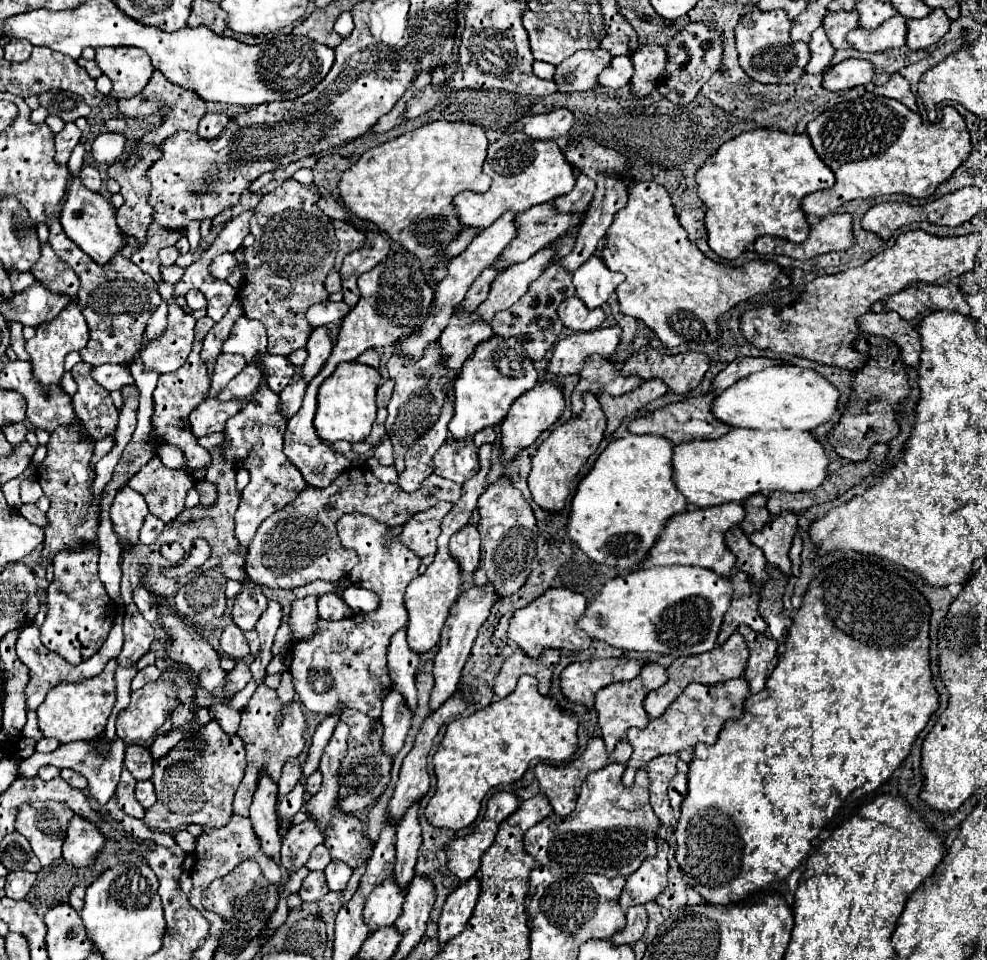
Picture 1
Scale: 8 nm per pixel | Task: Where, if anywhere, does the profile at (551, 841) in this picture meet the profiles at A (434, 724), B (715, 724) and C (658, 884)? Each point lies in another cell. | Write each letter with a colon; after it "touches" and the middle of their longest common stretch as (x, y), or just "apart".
A: apart
B: touches (634, 779)
C: touches (642, 863)

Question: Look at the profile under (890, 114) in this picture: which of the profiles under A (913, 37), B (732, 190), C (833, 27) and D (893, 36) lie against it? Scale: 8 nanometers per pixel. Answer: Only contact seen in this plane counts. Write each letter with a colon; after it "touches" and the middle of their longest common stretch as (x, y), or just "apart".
A: apart
B: touches (826, 166)
C: apart
D: apart

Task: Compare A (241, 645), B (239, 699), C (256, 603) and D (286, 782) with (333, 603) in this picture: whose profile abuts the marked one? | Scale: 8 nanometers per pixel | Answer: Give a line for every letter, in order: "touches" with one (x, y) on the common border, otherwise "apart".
A: apart
B: apart
C: apart
D: apart

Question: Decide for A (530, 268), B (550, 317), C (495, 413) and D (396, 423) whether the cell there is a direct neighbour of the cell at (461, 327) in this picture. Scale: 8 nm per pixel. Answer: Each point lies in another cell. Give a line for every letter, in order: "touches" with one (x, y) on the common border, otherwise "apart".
A: touches (479, 319)
B: touches (491, 327)
C: touches (472, 354)
D: touches (443, 359)

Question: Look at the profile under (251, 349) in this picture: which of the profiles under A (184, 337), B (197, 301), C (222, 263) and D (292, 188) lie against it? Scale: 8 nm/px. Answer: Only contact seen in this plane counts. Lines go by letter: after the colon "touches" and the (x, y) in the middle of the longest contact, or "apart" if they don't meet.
A: apart
B: apart
C: apart
D: touches (262, 324)

